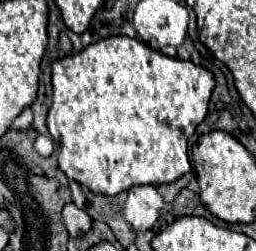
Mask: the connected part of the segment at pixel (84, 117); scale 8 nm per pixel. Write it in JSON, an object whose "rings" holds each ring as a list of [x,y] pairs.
{"rings":[[[110,36],[110,38],[98,40],[96,44],[86,46],[82,52],[74,54],[74,56],[66,56],[66,58],[52,62],[52,88],[54,88],[54,96],[52,96],[52,106],[48,112],[48,128],[54,130],[54,124],[56,124],[56,130],[60,134],[60,156],[58,156],[60,170],[70,180],[76,180],[80,186],[88,188],[90,192],[104,194],[104,196],[116,196],[122,190],[130,190],[132,186],[138,186],[138,184],[152,184],[152,186],[170,184],[174,180],[178,180],[180,176],[184,176],[186,172],[190,172],[186,142],[188,142],[188,136],[194,134],[196,126],[204,120],[204,116],[208,112],[208,102],[210,102],[212,88],[214,88],[214,76],[202,66],[196,66],[196,64],[180,60],[180,58],[164,56],[140,40],[134,40],[128,36]]]}

